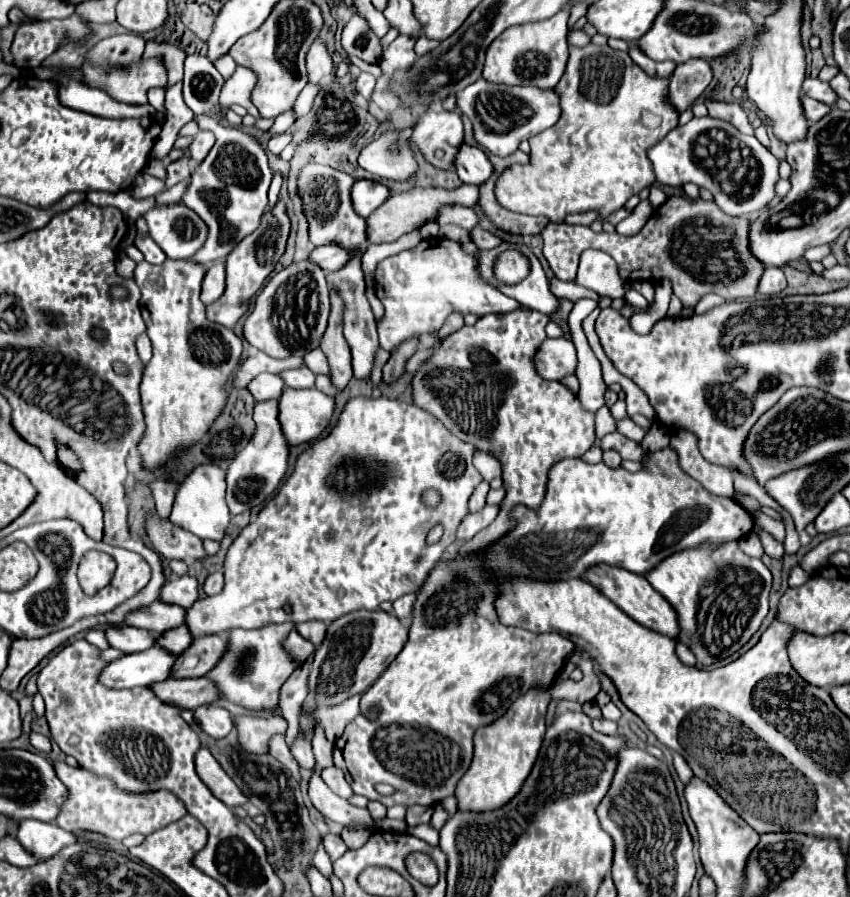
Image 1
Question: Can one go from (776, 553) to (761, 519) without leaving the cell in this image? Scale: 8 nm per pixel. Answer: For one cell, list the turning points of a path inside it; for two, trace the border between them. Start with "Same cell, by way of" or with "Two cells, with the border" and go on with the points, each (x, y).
Two cells, with the border (760, 528), (770, 533), (770, 535), (772, 535), (772, 537), (774, 537), (776, 541), (779, 541), (780, 543), (784, 544)

